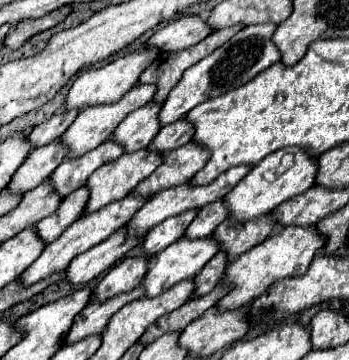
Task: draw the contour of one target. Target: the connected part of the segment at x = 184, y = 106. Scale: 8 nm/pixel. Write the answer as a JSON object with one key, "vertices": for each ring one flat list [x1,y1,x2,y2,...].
{"vertices":[[267,22,247,26,239,34,235,34,231,40,227,40,223,46,219,46,215,52,211,52,209,56,205,56,203,60,193,64,189,70,185,70,181,82,169,92,165,104,159,112,161,124,171,124,171,122,183,118,197,104,201,104,209,98,215,98,219,94,225,94,249,80,253,80,259,72,263,72,271,64,279,62,281,52,275,48,275,44,271,40,275,28,277,28,277,24,267,24]]}

